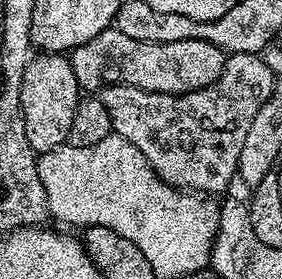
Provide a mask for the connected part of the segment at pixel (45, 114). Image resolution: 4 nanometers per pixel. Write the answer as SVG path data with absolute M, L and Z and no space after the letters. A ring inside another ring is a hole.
M36 54L26 66L22 86L22 118L26 118L26 138L30 138L30 146L37 154L54 150L65 143L70 130L70 122L74 122L74 110L78 110L78 102L82 98L82 89L78 78L74 78L71 59L64 54Z

